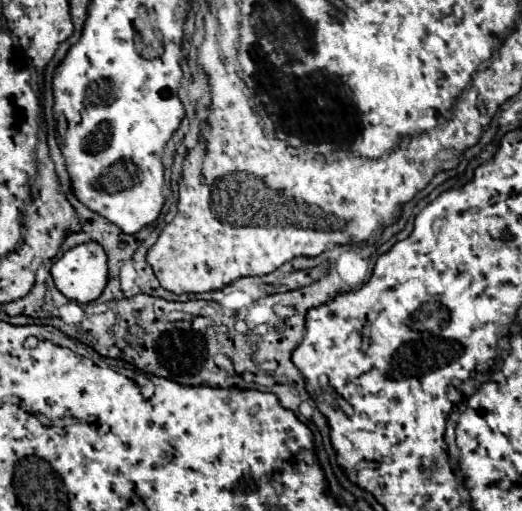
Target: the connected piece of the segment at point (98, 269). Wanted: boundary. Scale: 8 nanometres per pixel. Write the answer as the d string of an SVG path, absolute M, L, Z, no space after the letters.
M95 241L71 247L51 267L55 287L79 303L95 301L108 280L107 255Z

